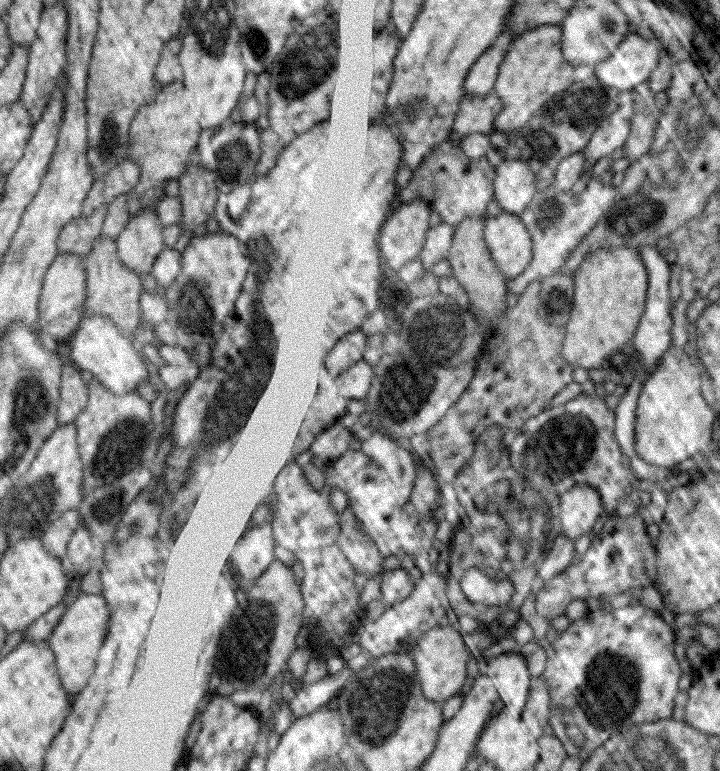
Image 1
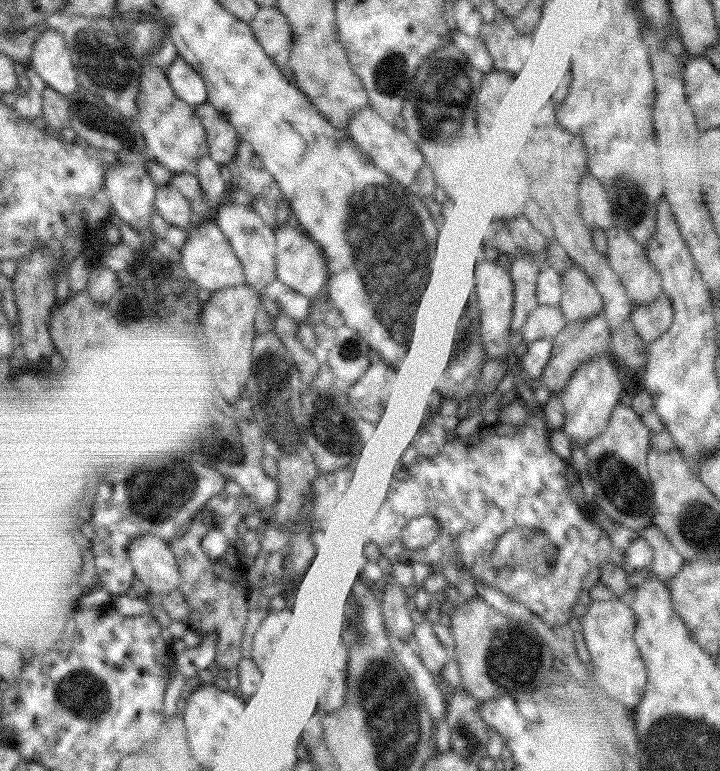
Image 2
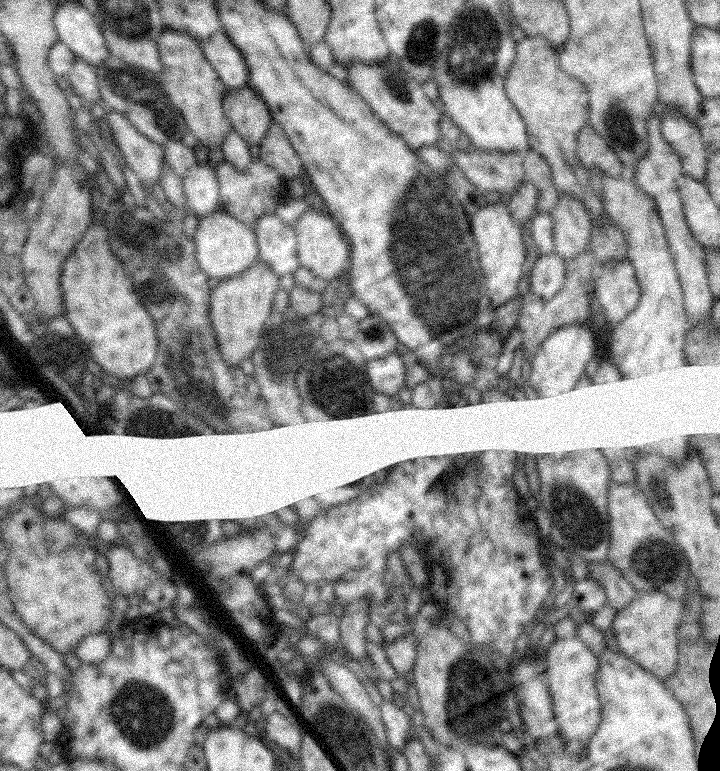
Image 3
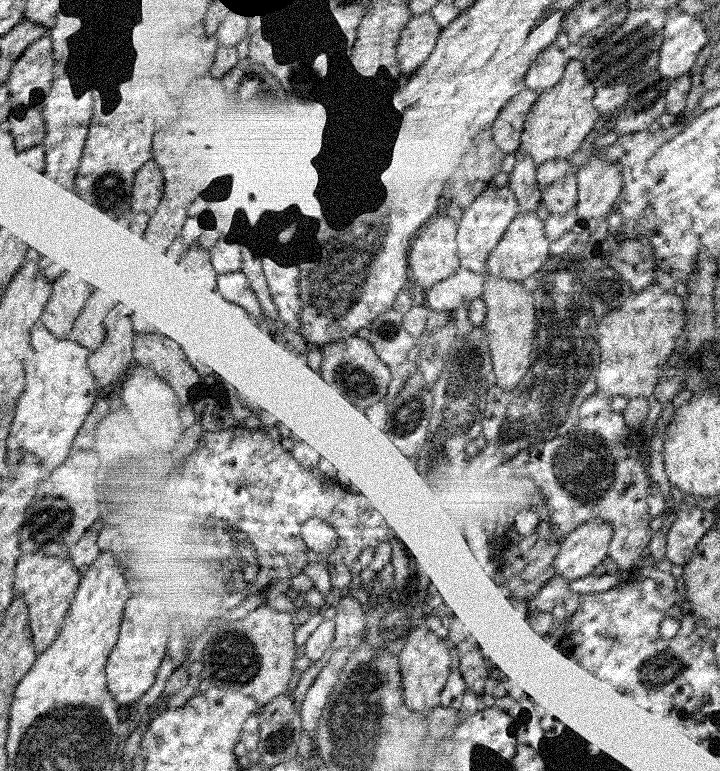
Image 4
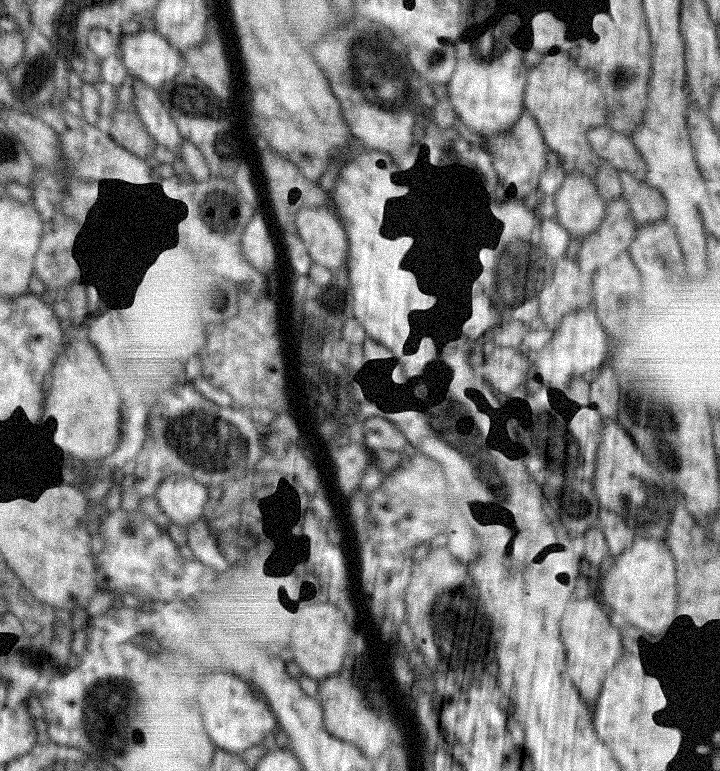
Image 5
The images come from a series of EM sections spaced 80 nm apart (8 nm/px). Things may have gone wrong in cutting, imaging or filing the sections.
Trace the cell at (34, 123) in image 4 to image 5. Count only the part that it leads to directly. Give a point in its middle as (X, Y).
(711, 206)

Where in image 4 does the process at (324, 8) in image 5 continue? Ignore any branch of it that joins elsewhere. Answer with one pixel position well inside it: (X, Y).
(417, 42)

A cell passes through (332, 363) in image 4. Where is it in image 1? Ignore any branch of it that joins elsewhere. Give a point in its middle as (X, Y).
(353, 384)

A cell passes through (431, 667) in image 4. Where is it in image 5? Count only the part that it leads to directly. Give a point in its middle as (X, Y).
(320, 635)

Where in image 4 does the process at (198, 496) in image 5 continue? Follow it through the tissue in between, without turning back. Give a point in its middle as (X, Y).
(585, 549)

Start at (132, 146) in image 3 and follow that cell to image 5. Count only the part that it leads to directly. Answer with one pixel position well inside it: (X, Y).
(159, 126)

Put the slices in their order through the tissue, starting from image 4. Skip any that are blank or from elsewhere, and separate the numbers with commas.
4, 2, 3, 1, 5

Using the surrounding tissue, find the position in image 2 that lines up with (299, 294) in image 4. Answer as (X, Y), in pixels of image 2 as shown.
(471, 327)

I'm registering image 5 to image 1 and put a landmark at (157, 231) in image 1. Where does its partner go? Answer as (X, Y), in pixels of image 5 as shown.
(560, 206)

